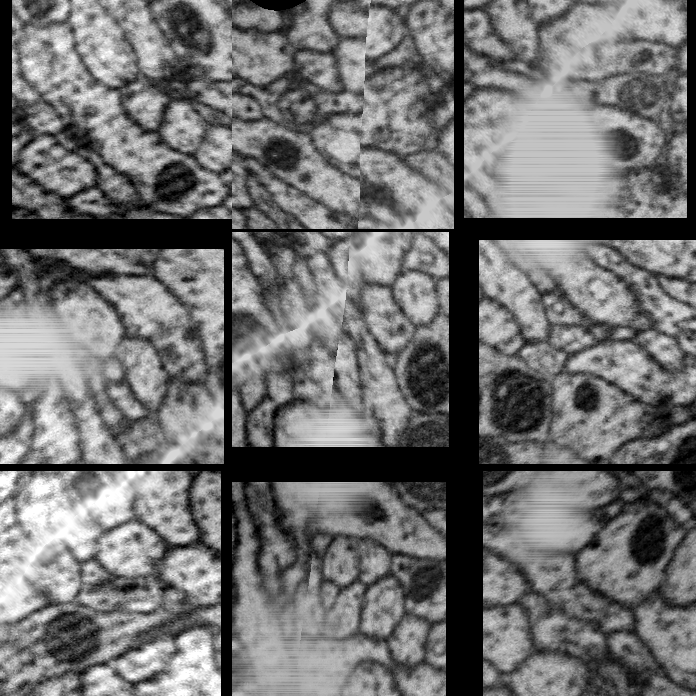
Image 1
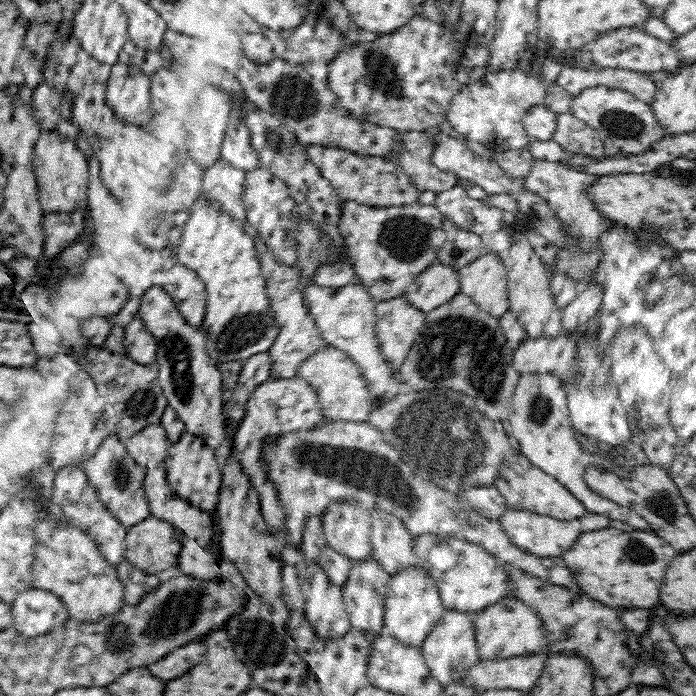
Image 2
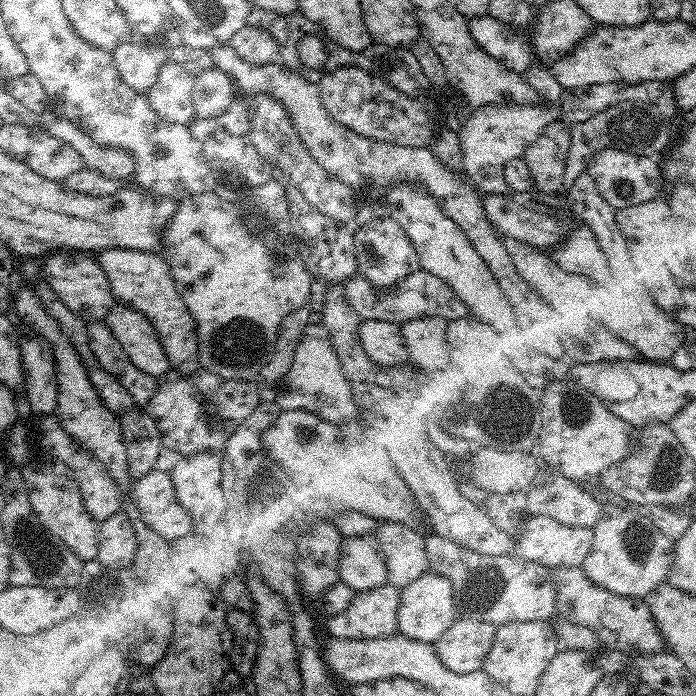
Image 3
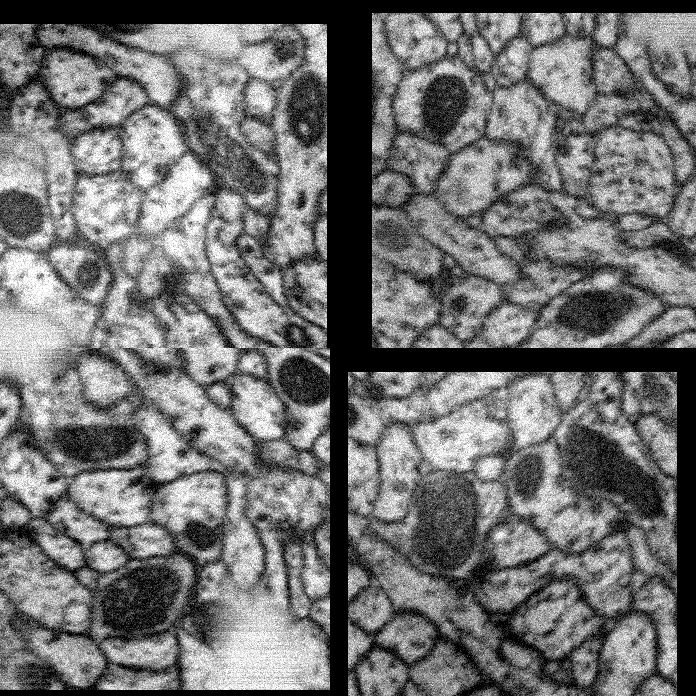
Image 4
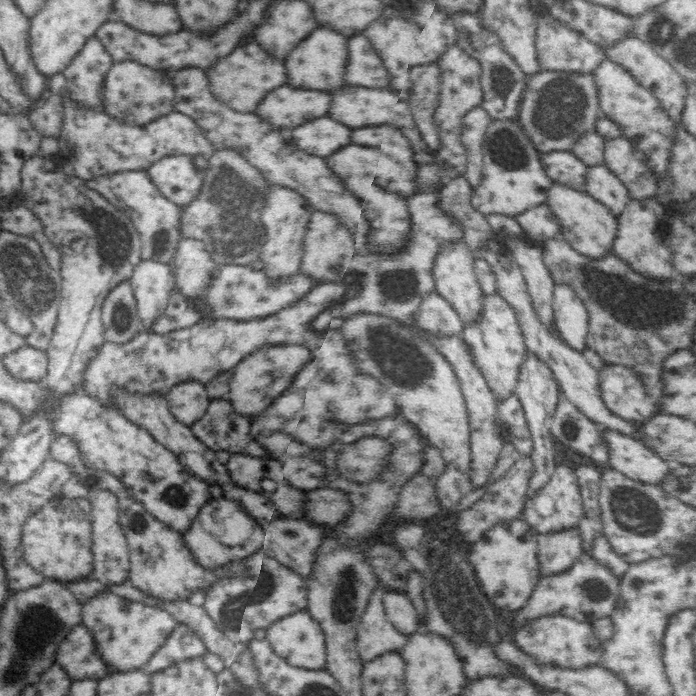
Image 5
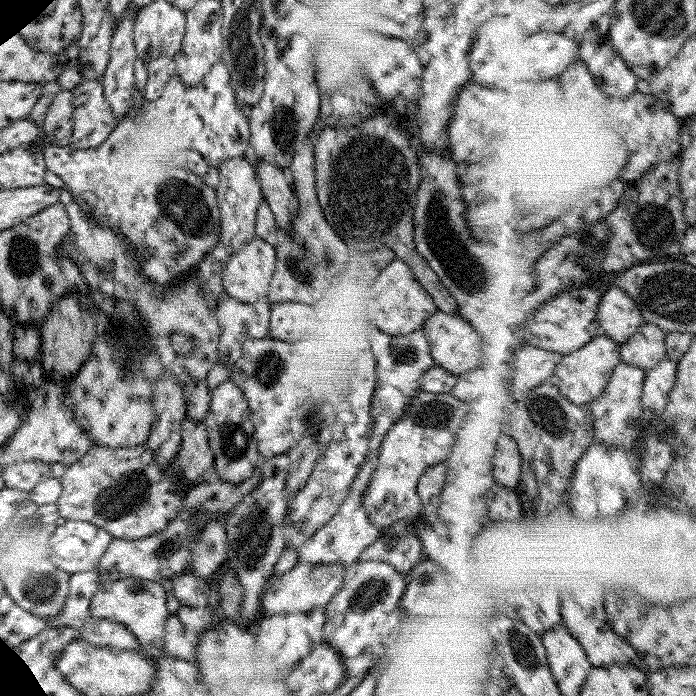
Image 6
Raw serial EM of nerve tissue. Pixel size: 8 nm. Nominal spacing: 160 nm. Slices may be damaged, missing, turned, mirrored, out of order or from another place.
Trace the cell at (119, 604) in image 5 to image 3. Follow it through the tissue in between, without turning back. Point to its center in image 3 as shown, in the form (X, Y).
(663, 52)

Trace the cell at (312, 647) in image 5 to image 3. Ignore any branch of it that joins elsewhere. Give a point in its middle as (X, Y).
(388, 14)

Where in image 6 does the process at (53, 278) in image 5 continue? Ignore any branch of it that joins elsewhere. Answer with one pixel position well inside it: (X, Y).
(208, 115)

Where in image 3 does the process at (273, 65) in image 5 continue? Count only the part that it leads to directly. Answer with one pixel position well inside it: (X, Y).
(521, 653)

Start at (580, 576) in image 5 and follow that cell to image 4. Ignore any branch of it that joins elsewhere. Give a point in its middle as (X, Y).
(124, 98)

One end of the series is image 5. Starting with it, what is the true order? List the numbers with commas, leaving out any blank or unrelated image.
5, 4, 6, 2, 1, 3

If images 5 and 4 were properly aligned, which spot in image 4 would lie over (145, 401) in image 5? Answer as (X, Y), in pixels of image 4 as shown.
(562, 304)

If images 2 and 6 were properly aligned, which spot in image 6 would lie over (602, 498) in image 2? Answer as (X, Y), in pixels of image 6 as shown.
(285, 27)

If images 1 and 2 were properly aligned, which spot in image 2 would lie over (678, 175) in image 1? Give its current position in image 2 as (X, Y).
(689, 158)

